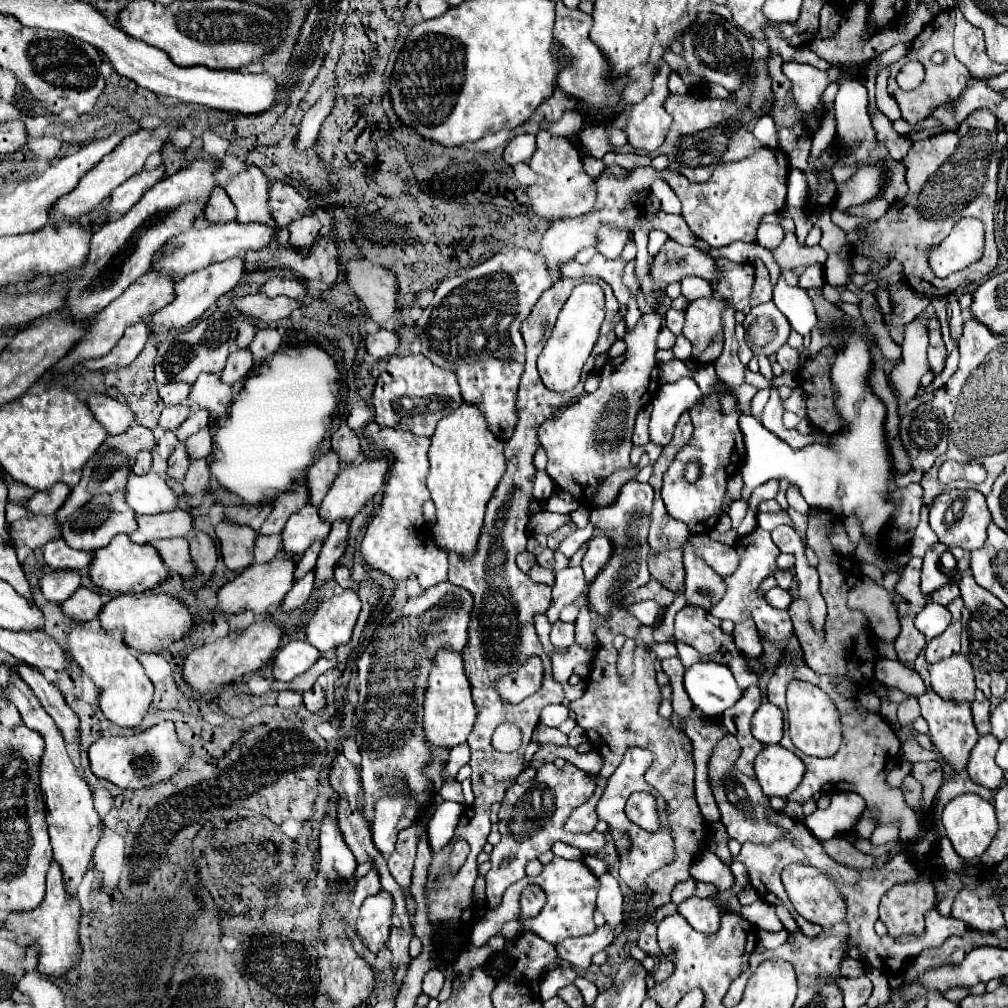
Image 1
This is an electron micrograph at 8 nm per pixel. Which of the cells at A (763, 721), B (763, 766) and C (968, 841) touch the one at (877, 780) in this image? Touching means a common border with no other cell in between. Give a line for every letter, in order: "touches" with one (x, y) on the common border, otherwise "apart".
A: touches (777, 706)
B: touches (803, 776)
C: apart

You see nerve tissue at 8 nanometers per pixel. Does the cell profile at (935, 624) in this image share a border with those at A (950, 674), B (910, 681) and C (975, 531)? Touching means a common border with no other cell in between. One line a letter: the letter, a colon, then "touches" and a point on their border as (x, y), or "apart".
A: apart
B: apart
C: apart

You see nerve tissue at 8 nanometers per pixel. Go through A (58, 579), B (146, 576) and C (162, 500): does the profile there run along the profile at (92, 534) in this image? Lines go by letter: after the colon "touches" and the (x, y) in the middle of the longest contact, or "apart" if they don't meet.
A: apart
B: touches (111, 540)
C: touches (126, 503)

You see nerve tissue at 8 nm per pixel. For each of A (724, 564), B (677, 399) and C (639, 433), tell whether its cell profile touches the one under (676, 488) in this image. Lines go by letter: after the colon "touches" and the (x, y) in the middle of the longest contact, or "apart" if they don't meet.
A: touches (698, 535)
B: touches (695, 403)
C: apart

